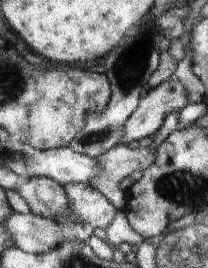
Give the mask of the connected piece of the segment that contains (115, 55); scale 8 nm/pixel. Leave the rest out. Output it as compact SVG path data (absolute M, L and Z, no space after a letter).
M156 16L142 20L135 31L131 31L121 40L117 50L105 58L105 68L107 68L105 75L110 79L113 97L105 110L95 111L87 116L86 126L78 132L73 142L70 143L70 147L75 152L96 159L105 151L122 142L125 135L125 123L137 108L139 99L150 89L150 87L144 89L144 86L149 86L149 77L157 70L160 63L159 43L164 36L160 33L158 20L159 18Z

